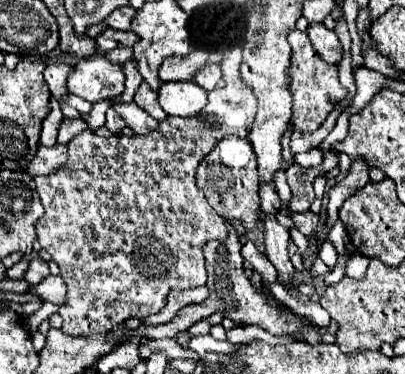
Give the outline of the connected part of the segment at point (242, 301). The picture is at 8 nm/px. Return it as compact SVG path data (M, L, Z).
M228 223L228 237L226 239L214 239L212 243L204 245L204 259L206 259L206 271L208 271L208 287L210 287L210 297L204 303L198 305L188 305L178 311L178 315L166 323L166 325L140 325L138 329L128 331L128 343L140 335L140 337L150 337L150 339L164 339L164 337L176 337L180 331L188 331L196 321L220 311L224 317L230 317L232 321L240 325L260 325L262 329L270 331L272 335L284 335L284 333L294 333L302 327L308 327L300 339L308 341L310 345L316 345L320 341L320 329L314 327L314 323L306 317L296 315L294 311L280 313L276 301L266 301L260 289L254 289L250 285L250 279L242 271L242 255L240 255L242 243L238 239L238 233L232 223Z

